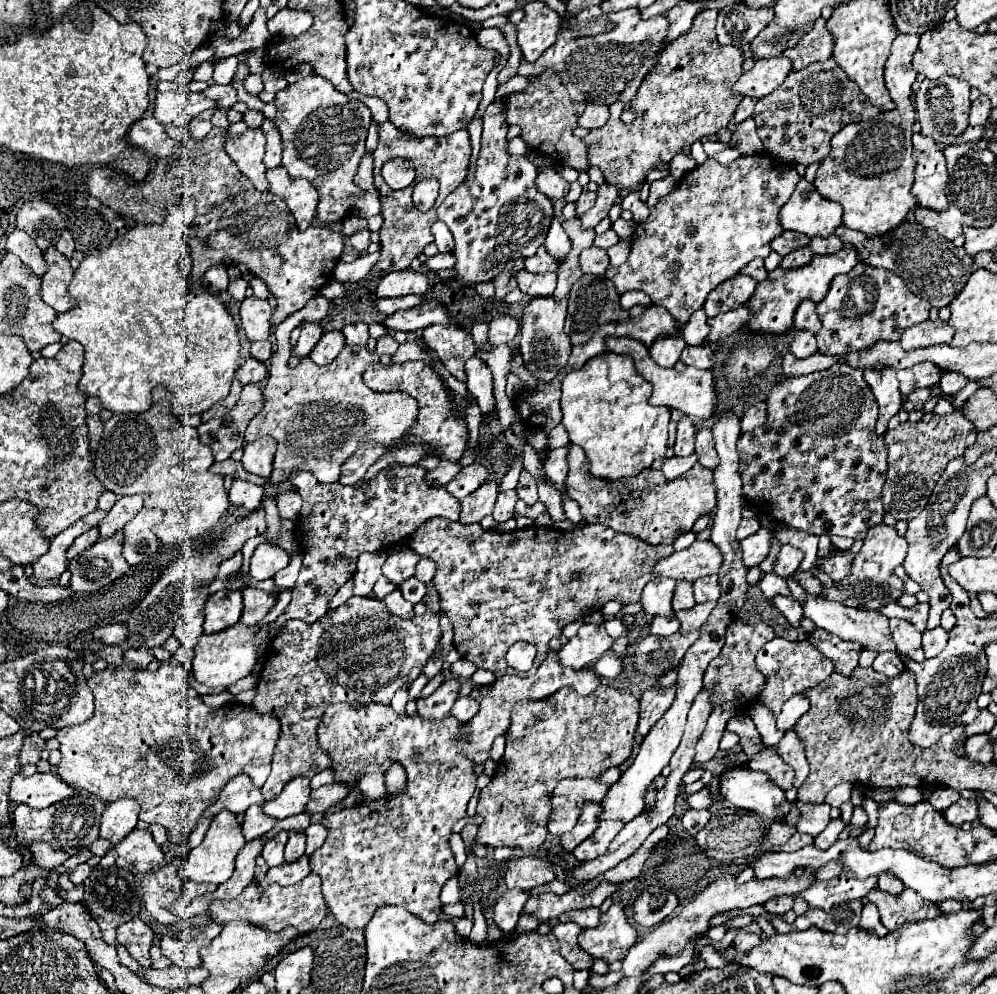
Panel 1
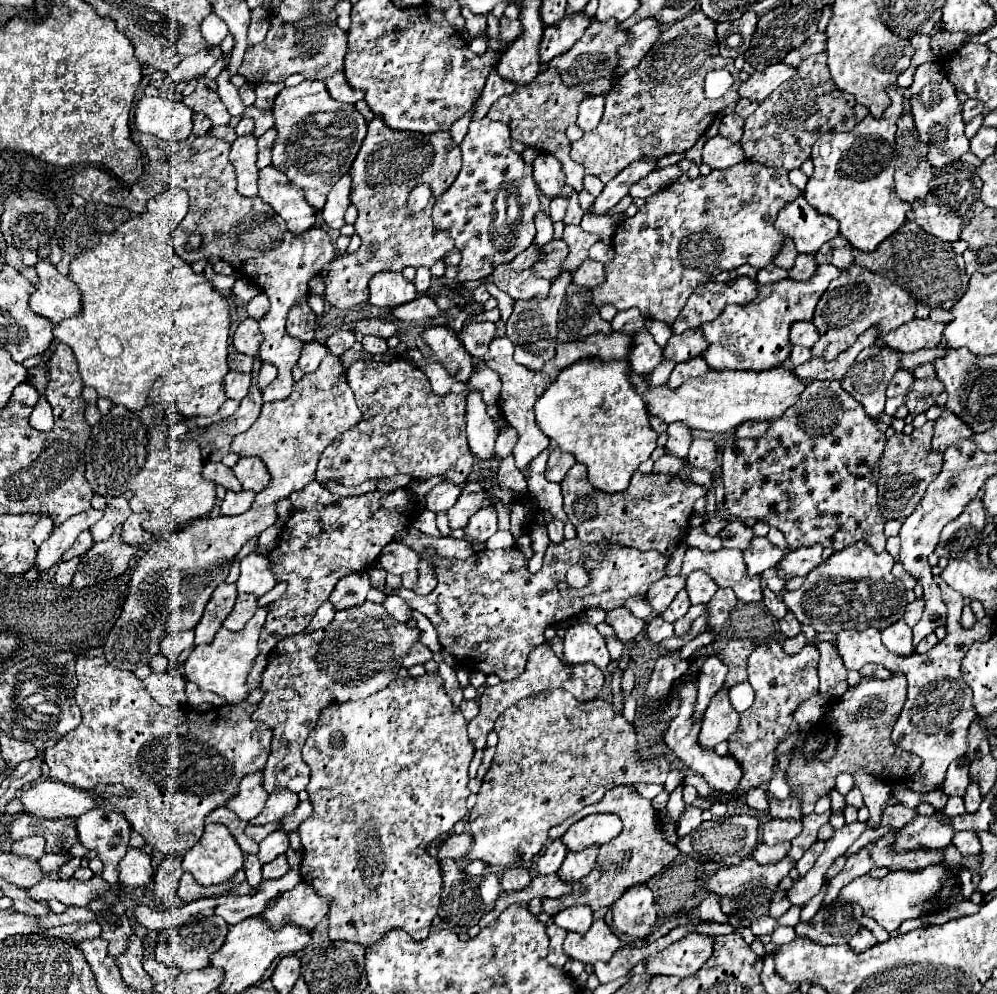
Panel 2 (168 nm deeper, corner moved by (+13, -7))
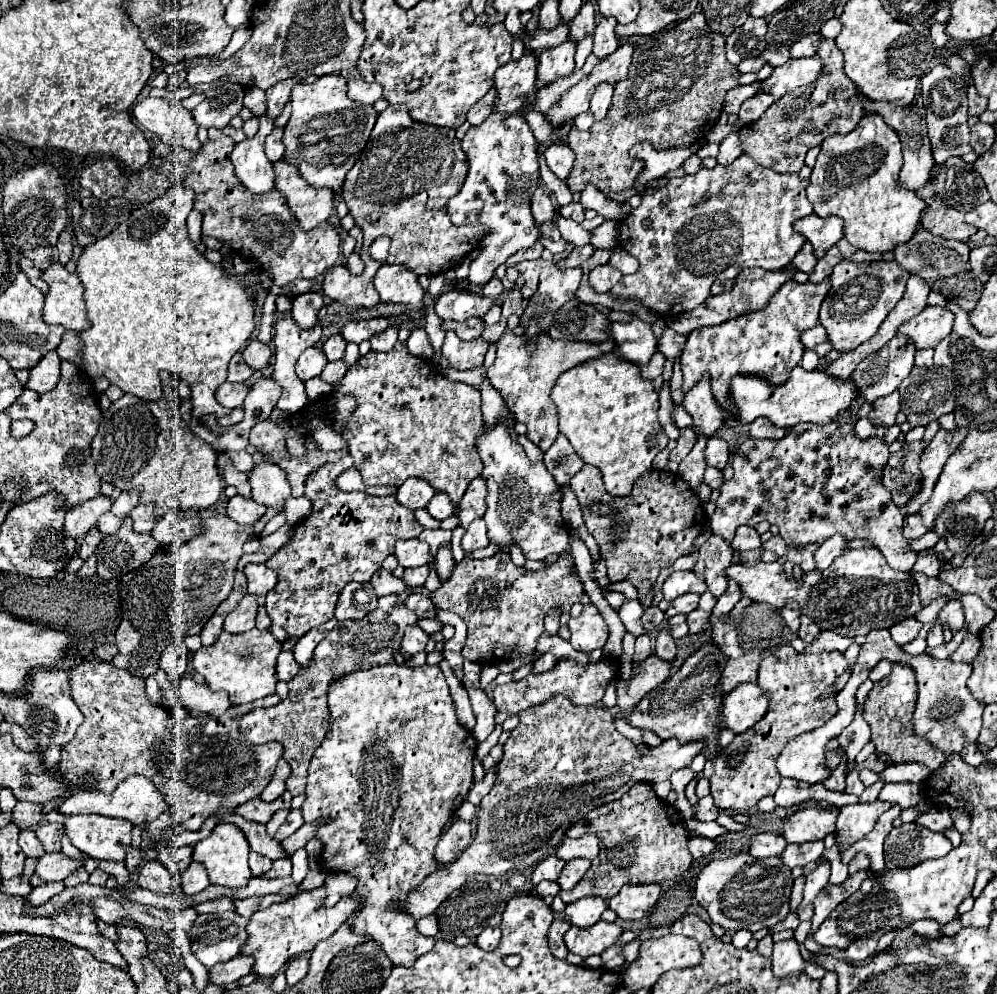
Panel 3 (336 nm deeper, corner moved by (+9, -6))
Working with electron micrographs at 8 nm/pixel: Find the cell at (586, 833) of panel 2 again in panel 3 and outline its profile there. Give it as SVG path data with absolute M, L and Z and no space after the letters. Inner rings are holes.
M583 834L579 838L563 838L555 854L565 862L573 858L593 860L599 854L599 848L601 848L601 838L597 838L597 834Z

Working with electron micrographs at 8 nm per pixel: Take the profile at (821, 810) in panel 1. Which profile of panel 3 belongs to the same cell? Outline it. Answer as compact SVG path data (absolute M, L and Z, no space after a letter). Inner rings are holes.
M805 842L805 844L787 844L785 852L781 854L781 860L789 866L807 866L809 862L815 862L823 856L823 842Z

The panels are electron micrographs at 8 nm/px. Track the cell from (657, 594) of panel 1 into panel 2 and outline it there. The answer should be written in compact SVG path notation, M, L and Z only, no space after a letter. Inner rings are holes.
M681 575L675 577L663 577L657 583L653 583L653 587L647 593L647 601L651 603L651 607L661 613L665 611L665 607L669 607L669 603L675 599L675 595L685 587L687 579Z

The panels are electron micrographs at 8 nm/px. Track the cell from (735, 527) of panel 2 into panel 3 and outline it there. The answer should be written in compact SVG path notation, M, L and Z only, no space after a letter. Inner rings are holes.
M739 526L731 546L735 550L741 550L741 552L745 552L745 550L759 550L761 548L761 536L759 536L759 532L755 528Z

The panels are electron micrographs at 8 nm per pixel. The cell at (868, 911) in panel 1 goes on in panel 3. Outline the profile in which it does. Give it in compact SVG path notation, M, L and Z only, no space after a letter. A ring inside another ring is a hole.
M863 938L863 940L857 940L857 942L851 942L849 948L845 948L845 954L849 960L863 960L863 958L869 958L873 952L877 950L877 940L873 938Z

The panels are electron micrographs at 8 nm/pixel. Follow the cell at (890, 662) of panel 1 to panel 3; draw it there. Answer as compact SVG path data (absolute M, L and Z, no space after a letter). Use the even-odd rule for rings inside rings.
M881 660L873 670L871 670L871 674L869 674L869 680L871 682L879 682L879 680L883 680L889 672L891 672L891 662L889 660Z

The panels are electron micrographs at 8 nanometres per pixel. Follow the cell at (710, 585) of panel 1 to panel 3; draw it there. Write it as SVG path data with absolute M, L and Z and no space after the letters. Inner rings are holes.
M711 536L701 548L699 548L699 560L693 568L693 572L699 578L705 578L707 590L719 598L727 590L727 578L723 570L731 564L731 546L719 536Z

